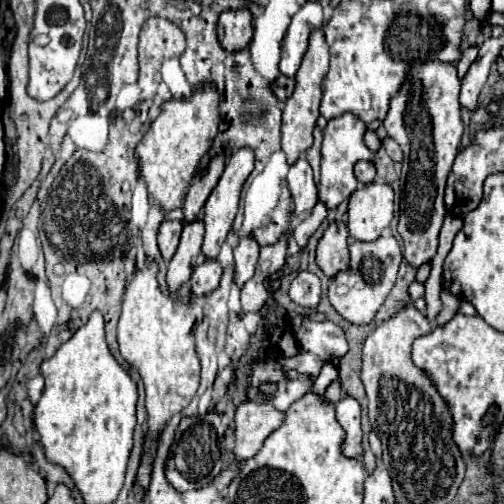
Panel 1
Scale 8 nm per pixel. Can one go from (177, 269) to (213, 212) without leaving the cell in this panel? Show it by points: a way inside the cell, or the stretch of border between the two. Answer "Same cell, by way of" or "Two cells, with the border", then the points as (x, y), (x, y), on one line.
Two cells, with the border (201, 217), (205, 224), (205, 236), (202, 244), (202, 255), (204, 258)

